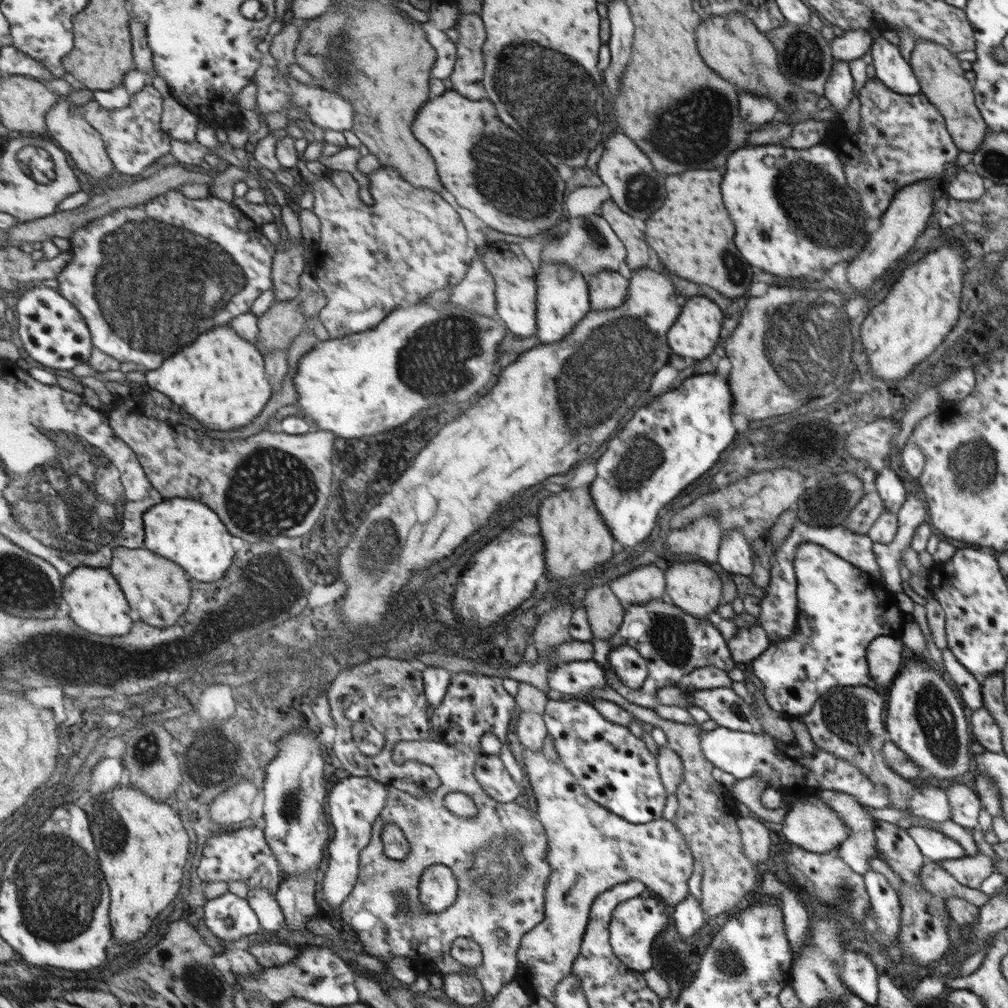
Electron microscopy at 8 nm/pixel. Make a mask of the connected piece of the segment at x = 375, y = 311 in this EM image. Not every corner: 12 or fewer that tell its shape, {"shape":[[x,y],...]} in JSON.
{"shape":[[391,167],[313,181],[333,339],[461,282],[457,212]]}

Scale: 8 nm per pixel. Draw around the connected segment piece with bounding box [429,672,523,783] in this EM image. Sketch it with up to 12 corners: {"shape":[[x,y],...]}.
{"shape":[[451,674],[431,713],[431,741],[479,746],[483,734],[510,777],[505,743],[514,698],[487,676]]}

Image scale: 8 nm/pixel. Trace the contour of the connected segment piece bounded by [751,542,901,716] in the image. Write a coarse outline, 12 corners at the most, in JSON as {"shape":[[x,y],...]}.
{"shape":[[795,548],[798,631],[751,661],[766,703],[804,715],[831,687],[877,690],[866,648],[887,590]]}

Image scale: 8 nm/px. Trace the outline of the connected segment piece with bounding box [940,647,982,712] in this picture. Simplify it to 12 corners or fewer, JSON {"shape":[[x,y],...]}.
{"shape":[[940,650],[942,664],[969,712],[982,707],[979,679],[951,651]]}

